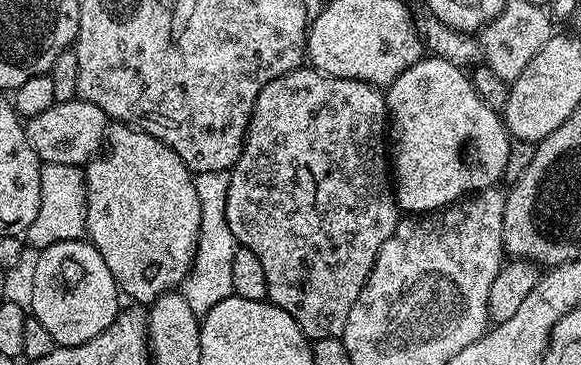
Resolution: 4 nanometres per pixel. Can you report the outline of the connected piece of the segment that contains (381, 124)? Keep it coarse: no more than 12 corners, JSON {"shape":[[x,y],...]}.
{"shape":[[383,89],[256,98],[228,226],[270,303],[342,337],[400,219]]}

